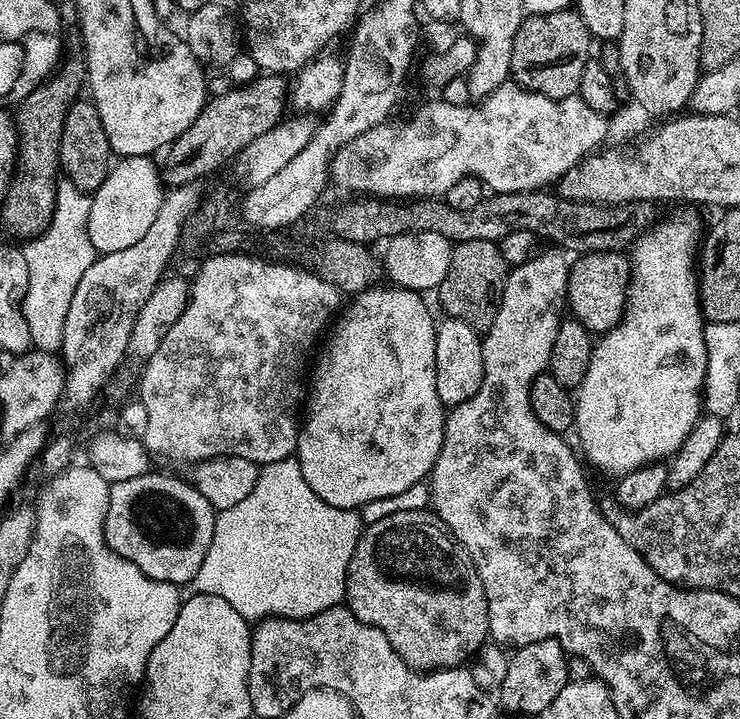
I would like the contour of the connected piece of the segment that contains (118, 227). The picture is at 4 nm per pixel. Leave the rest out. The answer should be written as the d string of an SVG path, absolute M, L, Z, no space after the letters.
M125 156L117 159L109 167L108 176L102 186L91 193L88 233L97 254L126 250L126 246L142 242L146 230L150 230L166 191L161 169L157 161L156 164L154 161L152 156Z

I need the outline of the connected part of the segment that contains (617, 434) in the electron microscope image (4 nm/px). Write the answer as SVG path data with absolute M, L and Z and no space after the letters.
M688 216L661 219L630 249L632 281L628 283L628 305L624 317L611 331L595 341L590 370L575 389L576 426L579 451L600 472L619 478L647 464L667 461L686 441L702 415L706 378L706 338L704 313L700 310L698 249L702 228Z

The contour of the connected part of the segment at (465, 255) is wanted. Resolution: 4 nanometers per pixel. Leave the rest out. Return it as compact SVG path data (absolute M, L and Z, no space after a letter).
M475 240L456 244L450 258L450 268L438 289L440 304L445 317L453 316L477 330L487 330L498 314L506 278L510 271L509 261L500 253L500 245L494 240Z

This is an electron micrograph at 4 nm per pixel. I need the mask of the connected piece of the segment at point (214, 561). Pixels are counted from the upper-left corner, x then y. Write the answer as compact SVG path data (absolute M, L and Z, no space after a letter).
M289 458L273 464L265 464L260 469L260 477L254 490L250 490L250 494L246 494L246 498L242 498L242 502L230 506L230 510L217 512L214 538L210 542L210 550L206 550L206 558L202 562L198 574L194 574L190 585L191 591L193 593L218 594L218 598L226 598L226 602L230 602L230 606L234 606L234 610L238 610L238 614L242 614L249 622L267 620L269 616L281 616L287 620L305 620L314 614L322 614L322 610L330 610L343 605L350 558L354 558L354 546L358 546L362 531L360 515L359 511L351 508L339 508L322 502L322 498L318 498L318 494L314 494L314 490L310 490L310 482L306 482L306 478L302 478L302 466L299 460Z

